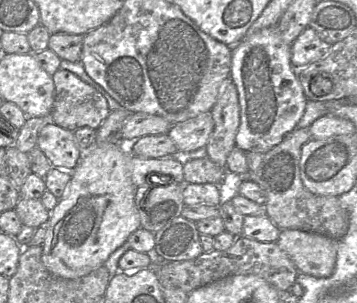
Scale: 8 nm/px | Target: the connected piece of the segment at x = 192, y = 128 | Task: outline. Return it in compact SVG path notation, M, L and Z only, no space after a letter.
M207 111L172 124L167 135L175 143L177 152L190 152L206 146L213 127L211 111Z

